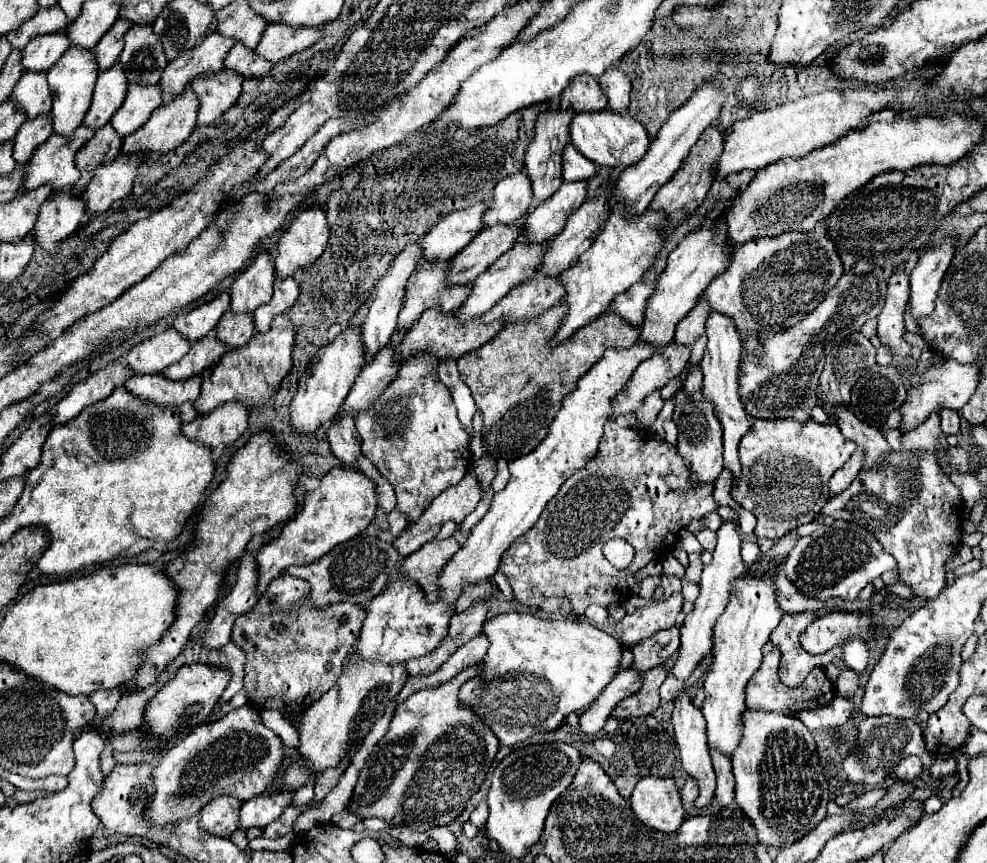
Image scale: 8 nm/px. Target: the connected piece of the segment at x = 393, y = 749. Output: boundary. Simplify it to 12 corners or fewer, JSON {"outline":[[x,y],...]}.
{"outline":[[466,667],[396,707],[348,803],[412,831],[460,817],[498,739]]}

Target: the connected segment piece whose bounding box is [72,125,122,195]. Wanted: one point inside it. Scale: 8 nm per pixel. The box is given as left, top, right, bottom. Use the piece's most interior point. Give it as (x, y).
(103, 147)

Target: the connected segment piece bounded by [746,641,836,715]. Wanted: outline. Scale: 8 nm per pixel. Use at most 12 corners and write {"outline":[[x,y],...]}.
{"outline":[[766,643],[766,685],[756,673],[746,709],[796,715],[824,707],[836,689],[822,667],[804,683],[786,687],[778,677],[780,649]]}

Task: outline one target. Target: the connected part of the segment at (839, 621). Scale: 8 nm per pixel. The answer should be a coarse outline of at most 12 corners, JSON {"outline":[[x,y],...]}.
{"outline":[[854,613],[818,617],[800,635],[818,655],[848,637],[868,639],[872,617]]}

